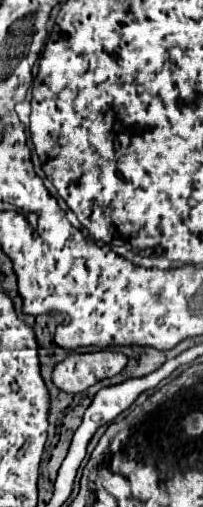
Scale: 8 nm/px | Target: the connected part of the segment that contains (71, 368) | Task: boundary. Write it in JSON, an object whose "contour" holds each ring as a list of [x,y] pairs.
{"contour":[[[115,349],[95,353],[73,353],[53,371],[53,383],[65,393],[81,393],[105,377],[123,371],[127,357]]]}

